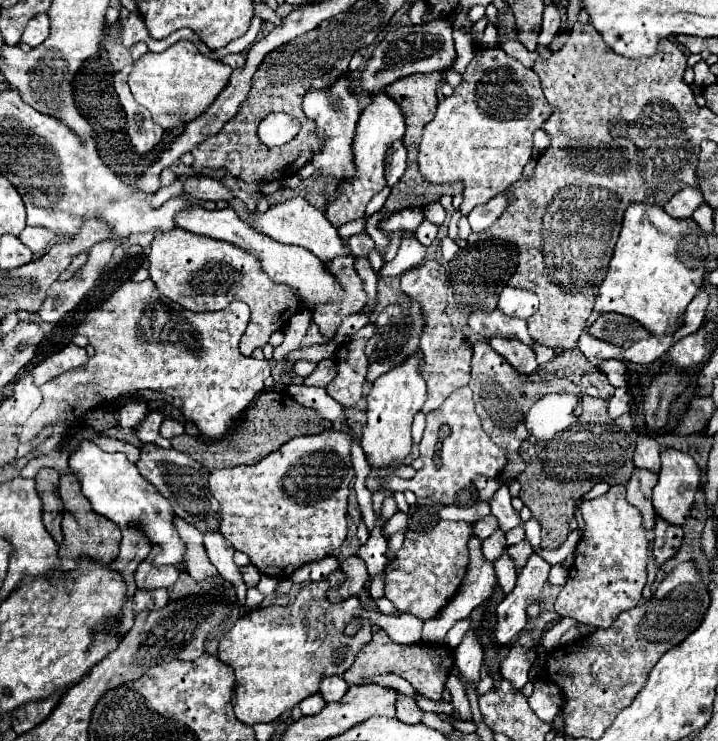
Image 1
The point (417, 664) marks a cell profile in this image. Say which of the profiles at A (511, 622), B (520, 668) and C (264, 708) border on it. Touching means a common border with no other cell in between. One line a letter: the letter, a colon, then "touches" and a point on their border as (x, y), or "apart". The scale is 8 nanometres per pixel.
A: apart
B: apart
C: touches (358, 652)

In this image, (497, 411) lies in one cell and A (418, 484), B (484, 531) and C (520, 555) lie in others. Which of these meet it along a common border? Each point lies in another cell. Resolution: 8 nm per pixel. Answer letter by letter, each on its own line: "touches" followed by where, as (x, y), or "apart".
A: touches (481, 423)
B: apart
C: apart

